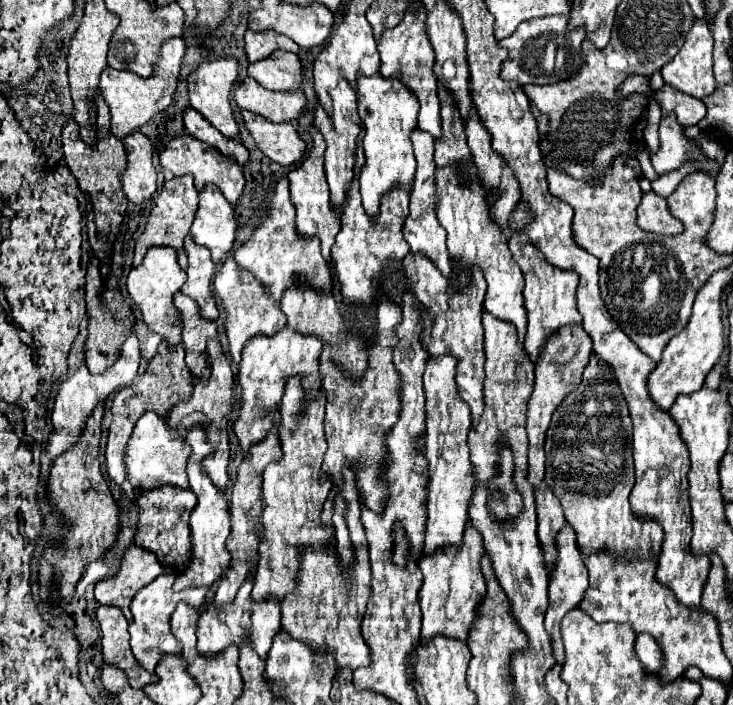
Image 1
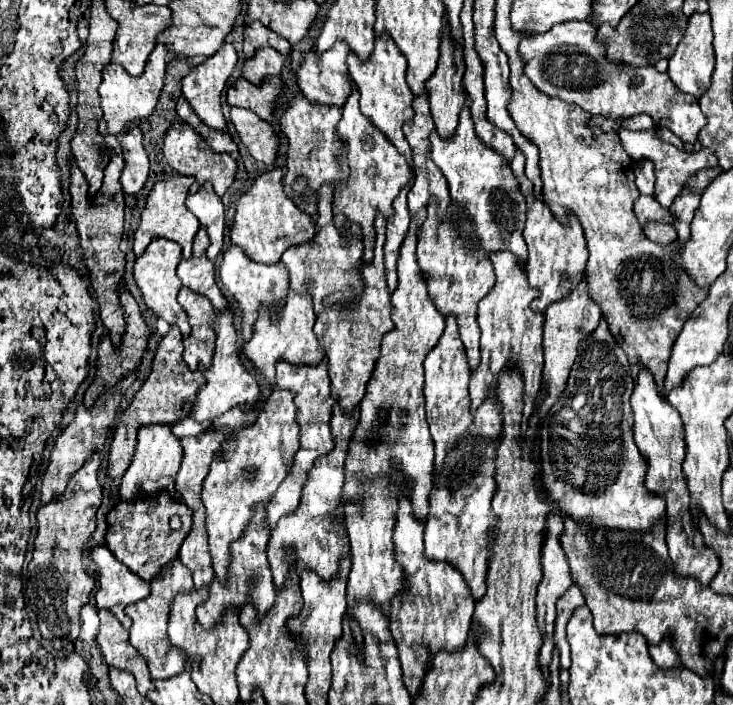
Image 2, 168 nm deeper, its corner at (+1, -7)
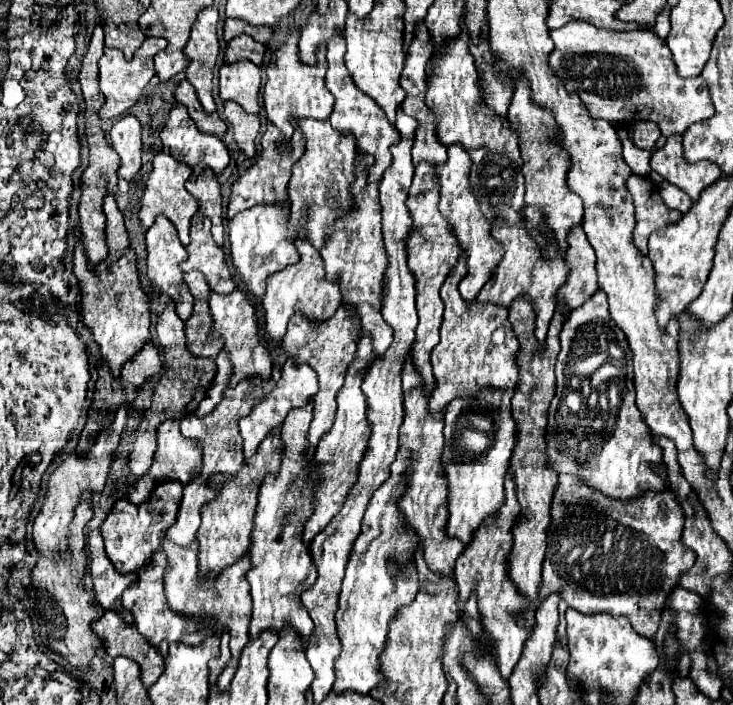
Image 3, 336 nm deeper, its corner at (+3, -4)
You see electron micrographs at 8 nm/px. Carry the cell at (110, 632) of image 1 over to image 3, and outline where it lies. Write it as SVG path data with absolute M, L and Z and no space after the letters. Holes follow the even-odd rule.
M106 611L98 621L94 621L94 631L110 657L122 655L140 665L140 679L146 687L158 679L164 661L134 625L126 625L118 613Z

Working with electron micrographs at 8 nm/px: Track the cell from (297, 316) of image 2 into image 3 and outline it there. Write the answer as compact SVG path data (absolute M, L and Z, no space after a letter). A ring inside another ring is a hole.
M304 229L296 239L296 247L298 247L298 255L300 255L298 263L278 271L278 275L276 273L270 275L270 281L266 281L266 295L262 299L262 307L264 307L264 331L266 331L268 341L282 341L292 315L302 313L310 323L324 323L336 313L336 309L342 301L338 285L326 281L322 257L306 241Z

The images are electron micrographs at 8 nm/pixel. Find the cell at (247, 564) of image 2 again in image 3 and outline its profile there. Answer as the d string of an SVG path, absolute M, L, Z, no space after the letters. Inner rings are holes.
M280 427L274 429L258 447L256 455L244 461L244 469L238 471L230 483L222 475L212 475L214 483L224 483L220 497L212 499L206 503L206 509L202 511L202 525L198 529L198 569L200 569L200 581L208 581L210 575L218 577L226 567L234 565L244 557L250 545L250 533L252 533L252 523L254 523L254 513L256 513L256 503L258 503L258 487L262 483L262 477L266 473L276 473L280 467Z

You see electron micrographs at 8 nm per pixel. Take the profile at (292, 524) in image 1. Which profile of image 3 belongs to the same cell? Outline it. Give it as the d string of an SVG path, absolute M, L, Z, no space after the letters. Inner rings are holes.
M338 309L336 315L332 319L328 319L322 325L310 325L302 315L294 315L288 323L288 333L282 339L282 353L292 359L296 365L308 363L316 375L318 375L318 383L320 383L320 391L312 397L314 403L314 411L312 411L312 423L310 423L310 431L308 431L308 449L304 453L306 459L312 459L314 455L314 447L318 445L320 437L332 427L334 423L334 413L336 413L336 393L340 391L342 383L344 383L344 375L348 369L348 363L352 363L354 353L356 353L356 321L354 317L350 317L346 313L346 309Z

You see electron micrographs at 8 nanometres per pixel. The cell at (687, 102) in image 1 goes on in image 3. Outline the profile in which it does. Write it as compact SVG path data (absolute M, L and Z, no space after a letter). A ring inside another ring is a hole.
M572 21L564 27L550 31L550 39L554 41L554 51L548 55L548 65L554 75L564 83L566 91L578 93L588 113L594 119L606 119L610 123L634 123L640 119L658 123L664 137L684 135L686 129L698 121L708 119L714 113L714 105L706 91L706 85L700 77L680 79L666 43L654 33L646 29L634 31L606 31L598 29L586 21Z

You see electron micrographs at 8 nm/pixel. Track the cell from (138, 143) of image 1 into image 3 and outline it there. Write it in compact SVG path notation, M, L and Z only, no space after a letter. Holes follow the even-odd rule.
M126 115L114 123L110 129L112 147L120 155L120 169L118 177L132 181L140 171L140 153L142 153L142 139L140 139L140 121L132 115Z

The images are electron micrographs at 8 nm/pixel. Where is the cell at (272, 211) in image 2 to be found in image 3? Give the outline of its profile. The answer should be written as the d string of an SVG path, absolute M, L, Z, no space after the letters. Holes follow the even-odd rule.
M268 123L268 129L266 133L262 135L262 141L260 141L260 147L262 147L262 153L260 157L256 157L254 165L232 185L232 195L230 195L230 203L228 203L228 219L234 219L240 211L244 209L250 209L254 205L272 205L272 203L282 203L284 211L286 211L286 203L288 201L288 181L290 181L290 171L292 171L292 165L298 163L298 159L302 157L302 151L304 151L304 137L302 137L302 131L296 127L294 131L294 137L292 137L292 153L288 157L284 157L280 153L280 149L274 145L278 139L282 139L280 131Z

